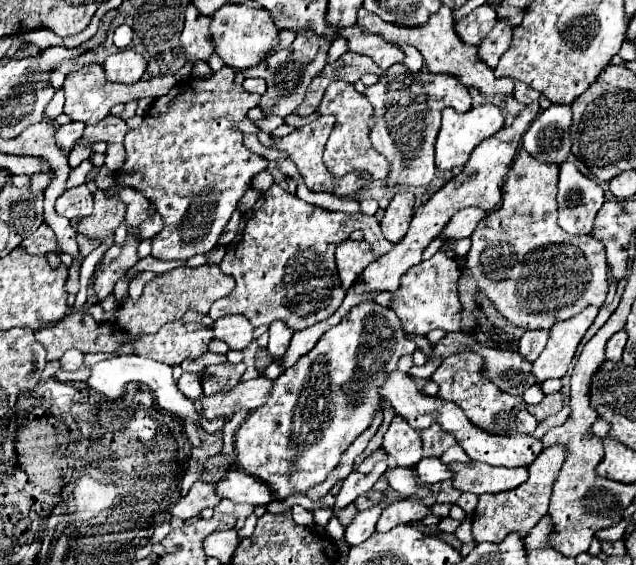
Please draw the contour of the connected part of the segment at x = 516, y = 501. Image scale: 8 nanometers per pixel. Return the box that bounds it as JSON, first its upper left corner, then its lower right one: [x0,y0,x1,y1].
[471,445,567,543]

